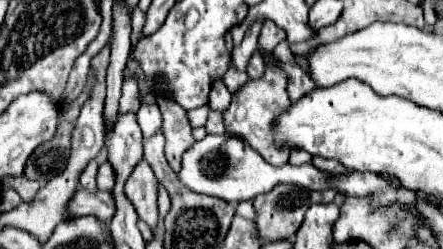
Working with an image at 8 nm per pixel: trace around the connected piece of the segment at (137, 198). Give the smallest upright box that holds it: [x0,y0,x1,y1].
[125,159,159,227]

